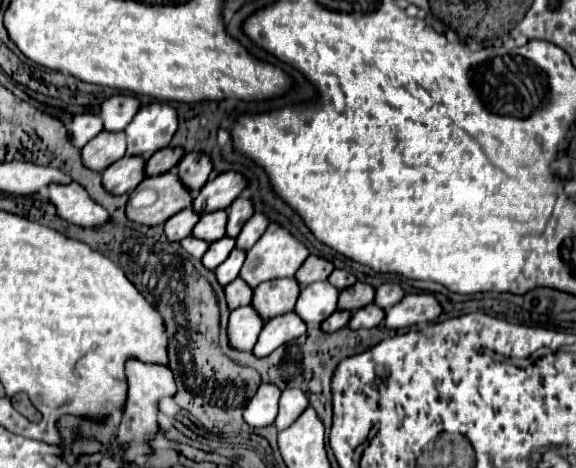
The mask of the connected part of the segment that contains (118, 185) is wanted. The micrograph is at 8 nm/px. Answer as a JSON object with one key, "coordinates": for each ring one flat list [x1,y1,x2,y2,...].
{"coordinates":[[122,157,102,171,102,187,112,195,124,195,138,187,144,179,142,157]]}

